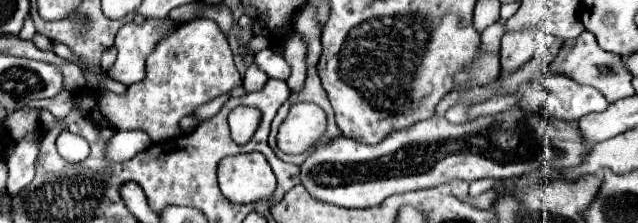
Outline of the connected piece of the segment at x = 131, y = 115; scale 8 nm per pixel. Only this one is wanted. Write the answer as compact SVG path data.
M212 19L188 21L178 31L164 37L150 53L146 69L146 79L130 85L126 95L102 91L100 105L102 113L116 129L142 129L154 143L180 137L182 129L178 123L182 117L192 115L200 105L242 83L226 35Z

